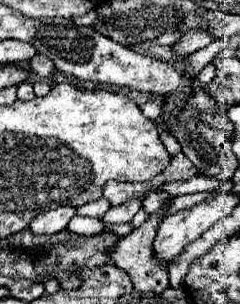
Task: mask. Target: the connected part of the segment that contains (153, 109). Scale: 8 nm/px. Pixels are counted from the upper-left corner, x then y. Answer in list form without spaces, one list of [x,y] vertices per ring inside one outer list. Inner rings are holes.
[[[154,95],[154,101],[146,101],[146,103],[142,105],[142,113],[144,113],[148,119],[152,119],[152,121],[160,119],[164,97],[166,97],[166,95]]]

